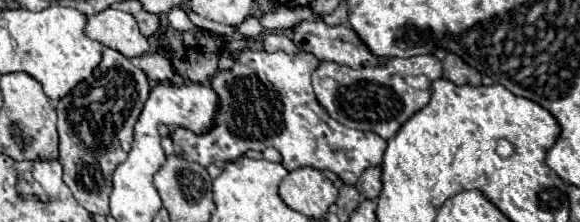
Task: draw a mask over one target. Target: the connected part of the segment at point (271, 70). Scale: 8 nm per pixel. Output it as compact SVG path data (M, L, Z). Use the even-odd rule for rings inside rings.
M263 49L239 51L235 55L235 65L215 73L209 81L219 97L215 125L207 133L193 133L185 127L177 127L171 135L175 155L203 167L211 163L223 167L225 161L235 161L249 149L265 151L267 147L275 147L287 171L305 165L319 171L329 169L337 173L343 183L353 185L367 167L381 165L387 141L375 133L349 129L327 115L311 87L311 73L317 67L319 59L305 51L297 55L287 55L283 51L267 53Z

